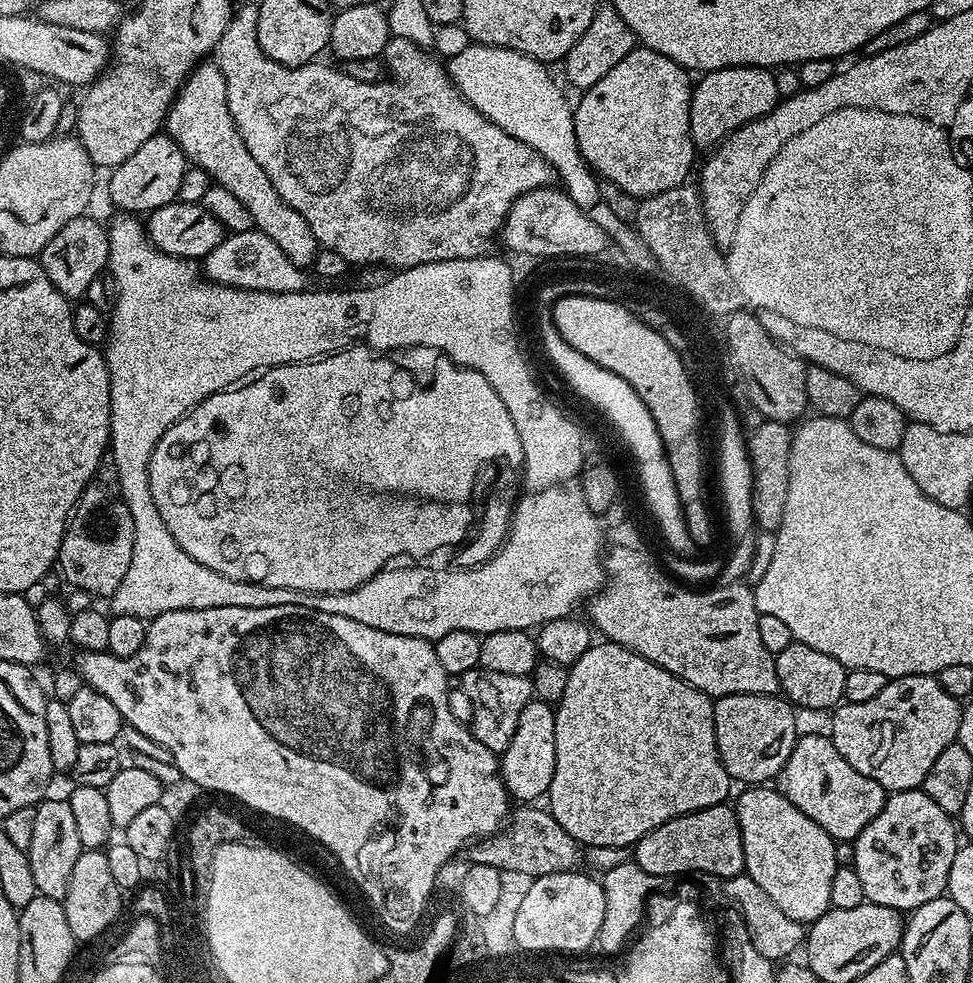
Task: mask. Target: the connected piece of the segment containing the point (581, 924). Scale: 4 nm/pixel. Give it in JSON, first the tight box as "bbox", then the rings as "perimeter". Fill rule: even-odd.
{"bbox":[510,871,606,954],"perimeter":[[[580,871],[551,872],[535,877],[533,885],[524,890],[520,902],[515,905],[510,916],[511,943],[516,948],[520,947],[525,954],[552,954],[548,952],[584,952],[595,945],[596,935],[602,926],[602,914],[606,914],[604,886],[597,877],[595,880]]]}

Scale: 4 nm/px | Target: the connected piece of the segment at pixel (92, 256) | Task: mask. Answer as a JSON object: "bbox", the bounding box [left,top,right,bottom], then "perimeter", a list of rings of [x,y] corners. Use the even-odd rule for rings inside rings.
{"bbox":[38,214,108,298],"perimeter":[[[85,214],[74,218],[74,222],[66,222],[66,226],[46,242],[38,257],[42,270],[46,270],[46,278],[50,278],[52,285],[69,298],[83,297],[90,282],[108,267],[108,229],[90,217]]]}

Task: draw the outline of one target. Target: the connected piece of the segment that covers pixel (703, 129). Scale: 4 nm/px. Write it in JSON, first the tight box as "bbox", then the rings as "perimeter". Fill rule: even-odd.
{"bbox":[690,66,780,149],"perimeter":[[[738,66],[703,73],[695,81],[692,89],[690,102],[692,141],[696,143],[697,149],[711,149],[744,124],[770,114],[780,101],[775,75],[769,69]]]}

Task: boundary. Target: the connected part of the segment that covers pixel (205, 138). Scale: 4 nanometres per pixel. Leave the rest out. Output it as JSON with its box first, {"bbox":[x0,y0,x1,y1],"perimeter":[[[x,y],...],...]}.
{"bbox":[166,62,318,269],"perimeter":[[[201,62],[193,68],[168,111],[166,132],[184,151],[185,161],[206,170],[215,183],[230,190],[230,194],[235,194],[242,206],[250,210],[255,231],[271,238],[282,249],[282,254],[299,268],[307,269],[311,265],[318,245],[310,225],[294,206],[282,202],[278,190],[274,190],[270,178],[266,178],[266,170],[262,170],[262,166],[254,162],[254,154],[246,150],[246,142],[242,142],[242,134],[238,134],[226,102],[226,78],[222,78],[222,70],[214,62]]]}

